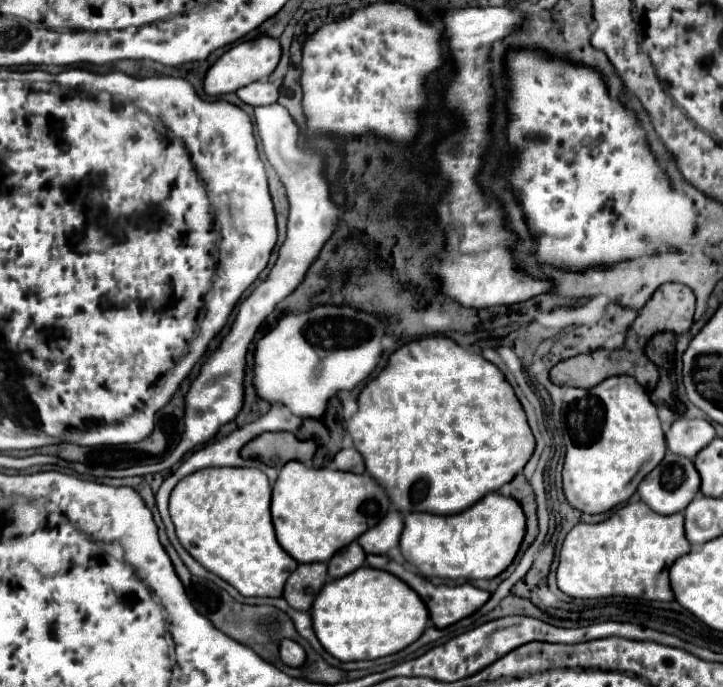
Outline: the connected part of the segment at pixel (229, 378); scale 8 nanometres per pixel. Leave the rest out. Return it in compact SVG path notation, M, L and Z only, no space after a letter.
M274 103L268 107L256 107L254 115L256 115L256 125L258 125L258 135L262 139L268 161L278 171L280 181L284 183L286 193L288 193L290 215L288 215L286 241L278 249L278 259L274 267L270 269L268 277L240 303L238 315L234 323L230 325L230 331L224 335L220 345L212 351L212 355L200 367L198 377L192 381L184 399L184 433L178 447L172 451L172 455L164 457L158 463L134 467L136 475L148 475L148 473L170 469L188 451L192 451L198 445L208 443L222 425L230 423L240 413L244 405L244 367L246 367L248 345L252 343L264 319L274 311L276 303L282 301L282 297L288 297L302 283L310 263L316 259L322 245L332 235L338 223L338 207L330 199L328 183L322 175L322 159L314 153L314 149L298 147L298 127L294 119L290 117L290 113L282 105Z

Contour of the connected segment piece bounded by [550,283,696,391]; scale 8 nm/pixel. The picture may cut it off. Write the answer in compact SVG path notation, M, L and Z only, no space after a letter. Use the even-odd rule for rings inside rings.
M676 283L662 285L652 295L652 299L640 309L640 315L636 317L636 323L626 333L626 341L624 341L622 349L616 349L616 351L596 349L592 353L584 353L584 355L564 359L564 361L560 361L558 365L552 367L550 381L556 383L556 385L570 385L570 387L590 389L590 387L596 387L598 383L602 383L602 379L608 379L610 375L626 373L626 375L636 377L636 381L646 391L654 391L656 385L658 385L658 369L646 357L644 347L646 347L648 339L654 333L658 333L658 329L690 329L692 327L692 315L694 315L694 303L696 303L694 293L688 287L676 285Z

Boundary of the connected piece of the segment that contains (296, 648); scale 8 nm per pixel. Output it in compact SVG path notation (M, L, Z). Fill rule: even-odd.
M282 639L280 641L280 659L288 667L300 667L306 661L306 653L296 641Z

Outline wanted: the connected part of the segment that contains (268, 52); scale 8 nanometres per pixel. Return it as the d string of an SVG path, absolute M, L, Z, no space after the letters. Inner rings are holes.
M266 35L230 47L230 49L208 69L208 73L206 73L206 77L204 77L204 91L206 91L206 95L218 97L218 95L226 95L226 93L234 93L234 91L238 91L240 87L246 87L246 85L250 85L250 83L254 83L254 81L268 79L268 75L276 69L278 61L280 61L280 55L282 55L282 47L280 47L278 39L272 39L272 37L266 37Z

